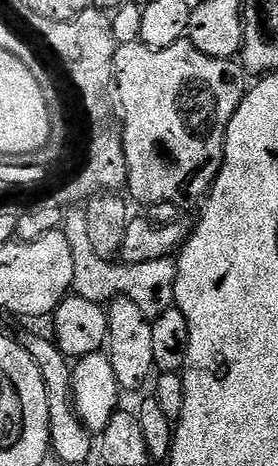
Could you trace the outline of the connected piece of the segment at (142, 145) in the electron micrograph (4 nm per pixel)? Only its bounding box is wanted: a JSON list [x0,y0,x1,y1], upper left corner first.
[115,40,249,208]

